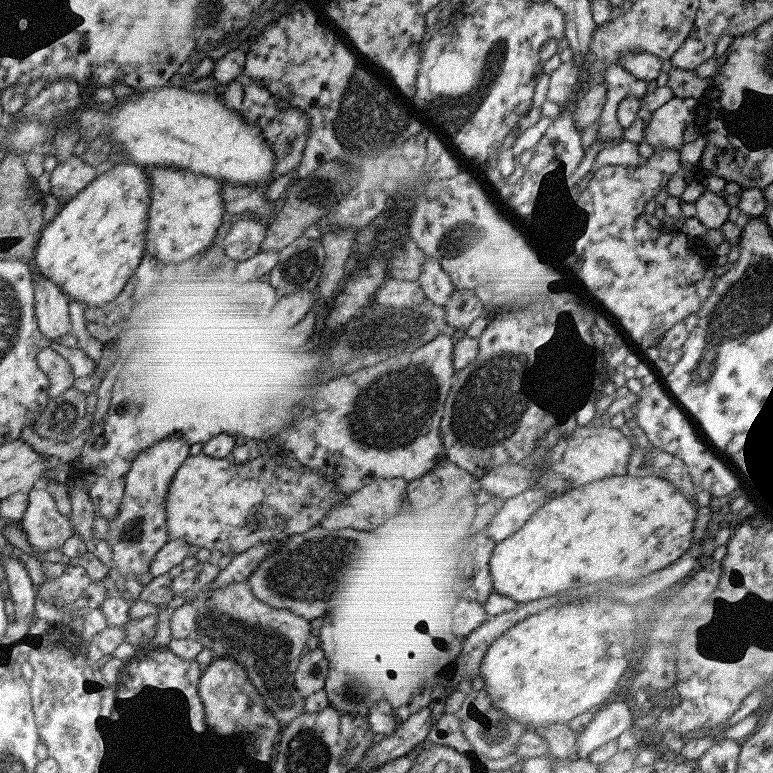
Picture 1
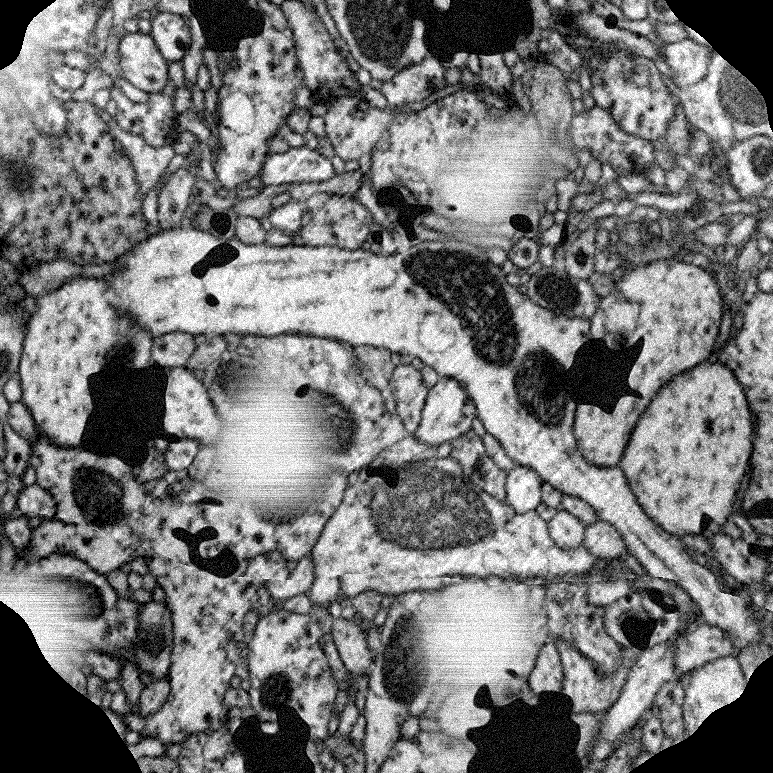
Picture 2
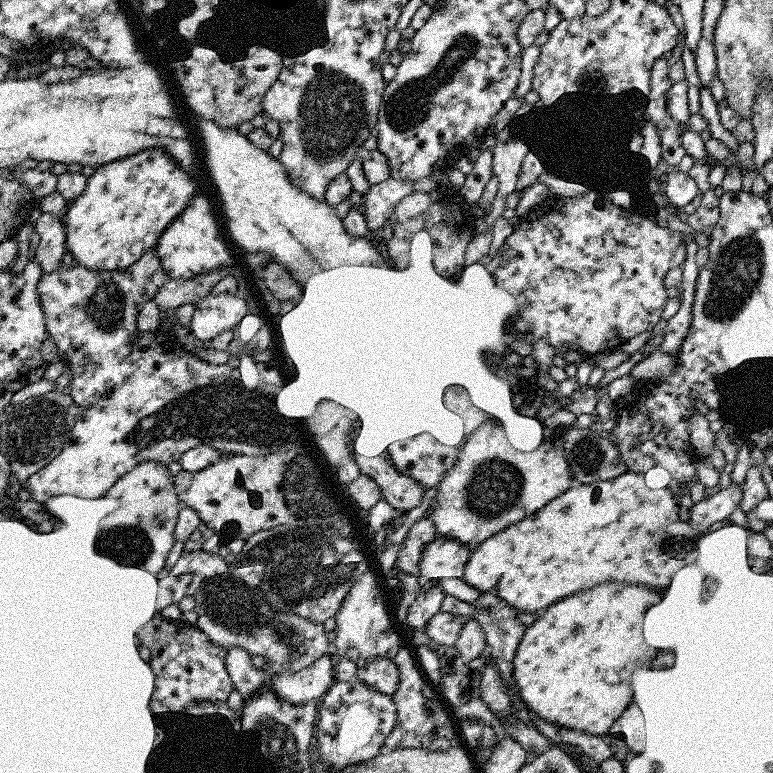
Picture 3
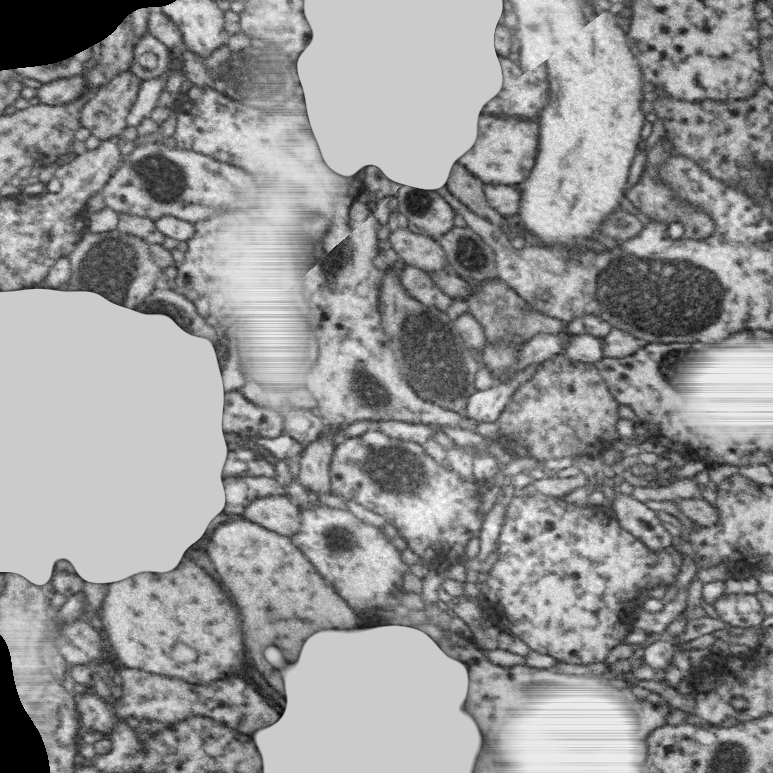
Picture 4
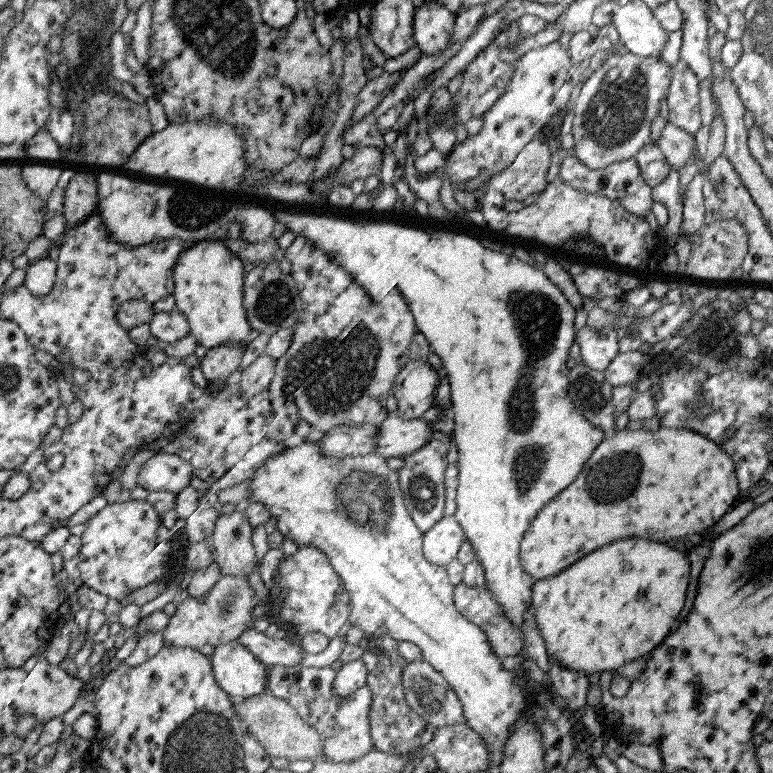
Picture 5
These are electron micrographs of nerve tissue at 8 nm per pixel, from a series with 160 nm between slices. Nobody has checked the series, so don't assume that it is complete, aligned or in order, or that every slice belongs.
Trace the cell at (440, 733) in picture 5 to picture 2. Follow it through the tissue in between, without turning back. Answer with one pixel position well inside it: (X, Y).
(700, 647)

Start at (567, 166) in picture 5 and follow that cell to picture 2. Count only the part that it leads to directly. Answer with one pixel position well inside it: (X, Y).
(415, 84)

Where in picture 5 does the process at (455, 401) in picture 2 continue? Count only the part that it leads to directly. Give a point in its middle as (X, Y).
(396, 439)

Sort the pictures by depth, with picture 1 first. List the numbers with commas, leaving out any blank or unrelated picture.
1, 4, 3, 2, 5

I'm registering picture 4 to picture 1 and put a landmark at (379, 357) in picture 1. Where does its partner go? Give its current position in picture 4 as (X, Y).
(409, 354)

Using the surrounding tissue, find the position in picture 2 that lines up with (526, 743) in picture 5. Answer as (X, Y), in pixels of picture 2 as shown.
(726, 605)

